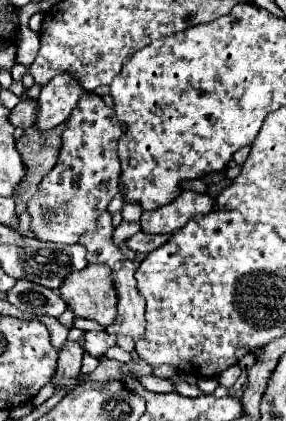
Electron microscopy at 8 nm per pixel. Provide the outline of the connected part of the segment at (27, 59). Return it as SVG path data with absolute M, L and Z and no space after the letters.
M22 22L22 26L20 26L20 40L18 40L18 48L16 48L16 62L28 68L32 64L32 60L36 58L38 48L40 48L38 34L32 32L28 28L28 24Z

